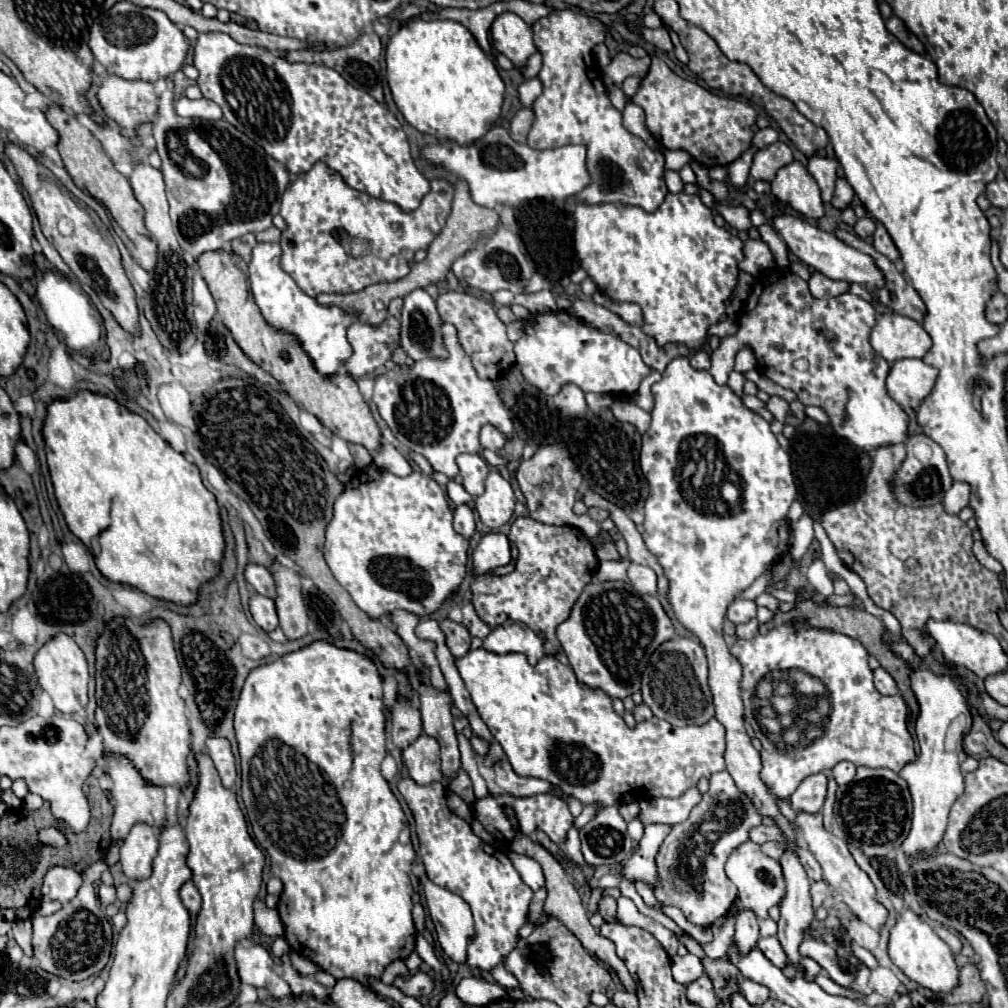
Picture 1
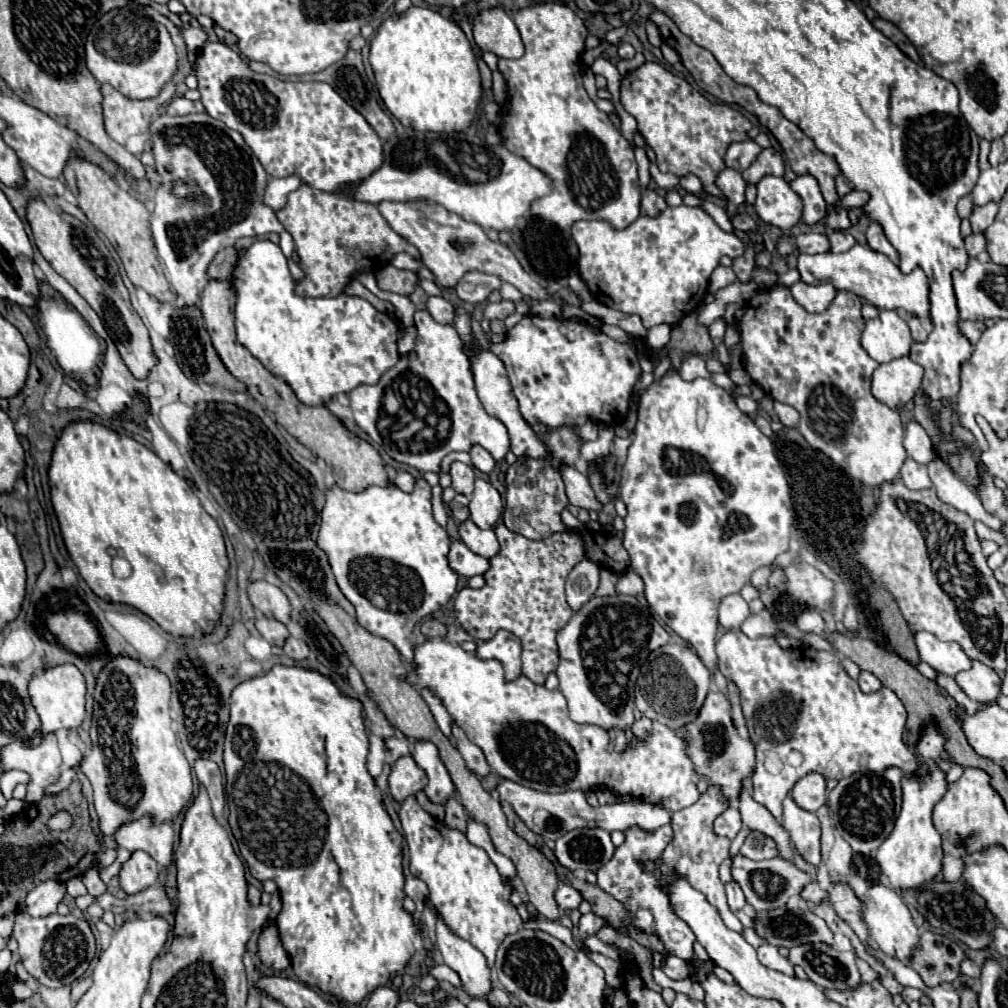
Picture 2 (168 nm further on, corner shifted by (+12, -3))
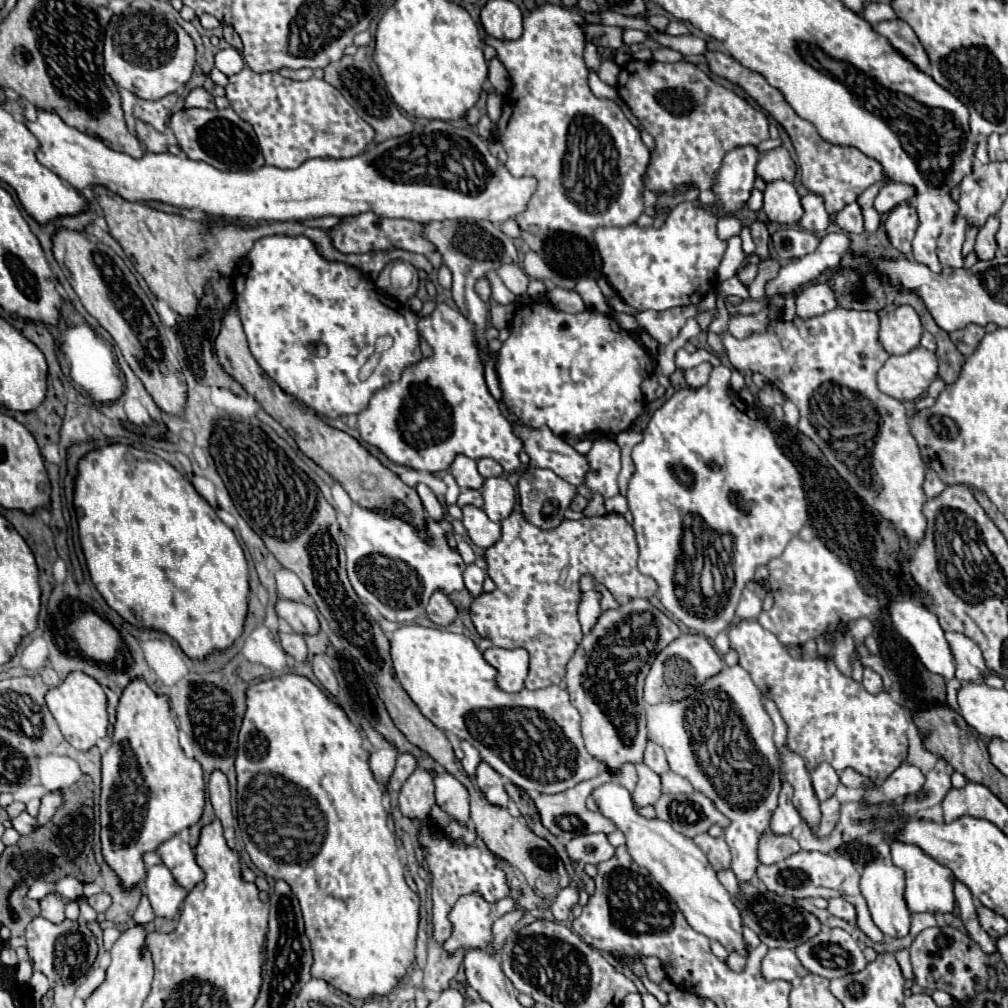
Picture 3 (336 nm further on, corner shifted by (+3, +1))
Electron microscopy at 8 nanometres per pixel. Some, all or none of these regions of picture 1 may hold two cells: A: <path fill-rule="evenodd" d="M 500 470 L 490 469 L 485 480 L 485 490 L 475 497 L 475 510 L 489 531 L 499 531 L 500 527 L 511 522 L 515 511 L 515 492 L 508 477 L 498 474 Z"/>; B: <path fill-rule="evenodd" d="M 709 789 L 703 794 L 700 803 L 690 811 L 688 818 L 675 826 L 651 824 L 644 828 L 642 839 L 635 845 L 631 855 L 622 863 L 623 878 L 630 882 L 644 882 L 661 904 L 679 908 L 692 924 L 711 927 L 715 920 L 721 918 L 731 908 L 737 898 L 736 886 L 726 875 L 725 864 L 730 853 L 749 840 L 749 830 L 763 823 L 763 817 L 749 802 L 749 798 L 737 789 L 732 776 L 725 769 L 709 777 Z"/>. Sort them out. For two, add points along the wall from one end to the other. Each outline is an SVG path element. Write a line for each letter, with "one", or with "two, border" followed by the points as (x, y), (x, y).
A: one
B: two, border (671, 827), (659, 845), (655, 856), (659, 880), (654, 890)

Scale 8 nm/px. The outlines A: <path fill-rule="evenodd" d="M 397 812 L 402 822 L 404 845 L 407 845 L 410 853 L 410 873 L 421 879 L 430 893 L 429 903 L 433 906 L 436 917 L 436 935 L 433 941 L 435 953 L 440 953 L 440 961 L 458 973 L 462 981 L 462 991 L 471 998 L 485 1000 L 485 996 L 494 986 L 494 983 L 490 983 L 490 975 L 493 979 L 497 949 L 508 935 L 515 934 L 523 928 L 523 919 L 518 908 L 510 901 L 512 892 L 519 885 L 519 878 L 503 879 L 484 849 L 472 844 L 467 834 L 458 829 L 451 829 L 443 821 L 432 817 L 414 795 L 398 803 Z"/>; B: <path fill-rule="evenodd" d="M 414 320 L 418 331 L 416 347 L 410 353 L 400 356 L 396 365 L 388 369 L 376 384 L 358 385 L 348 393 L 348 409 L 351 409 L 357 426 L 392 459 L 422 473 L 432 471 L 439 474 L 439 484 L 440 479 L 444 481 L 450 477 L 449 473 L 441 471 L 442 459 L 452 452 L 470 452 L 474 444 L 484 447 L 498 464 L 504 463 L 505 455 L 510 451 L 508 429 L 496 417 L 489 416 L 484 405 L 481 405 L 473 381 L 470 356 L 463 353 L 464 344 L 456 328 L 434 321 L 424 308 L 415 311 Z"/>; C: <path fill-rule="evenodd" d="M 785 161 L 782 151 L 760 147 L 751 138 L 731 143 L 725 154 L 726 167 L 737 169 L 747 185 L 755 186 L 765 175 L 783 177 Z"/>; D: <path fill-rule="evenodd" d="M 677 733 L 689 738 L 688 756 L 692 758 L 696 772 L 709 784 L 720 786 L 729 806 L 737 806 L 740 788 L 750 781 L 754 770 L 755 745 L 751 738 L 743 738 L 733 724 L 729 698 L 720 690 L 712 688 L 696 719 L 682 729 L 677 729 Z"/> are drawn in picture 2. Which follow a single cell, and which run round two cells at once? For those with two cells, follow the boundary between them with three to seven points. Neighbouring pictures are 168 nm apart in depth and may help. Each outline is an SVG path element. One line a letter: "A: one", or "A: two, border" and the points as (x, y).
A: two, border (434, 908), (444, 922), (458, 936), (468, 940), (483, 955), (486, 965), (492, 971)
B: one
C: two, border (762, 147), (751, 163), (740, 171)
D: one

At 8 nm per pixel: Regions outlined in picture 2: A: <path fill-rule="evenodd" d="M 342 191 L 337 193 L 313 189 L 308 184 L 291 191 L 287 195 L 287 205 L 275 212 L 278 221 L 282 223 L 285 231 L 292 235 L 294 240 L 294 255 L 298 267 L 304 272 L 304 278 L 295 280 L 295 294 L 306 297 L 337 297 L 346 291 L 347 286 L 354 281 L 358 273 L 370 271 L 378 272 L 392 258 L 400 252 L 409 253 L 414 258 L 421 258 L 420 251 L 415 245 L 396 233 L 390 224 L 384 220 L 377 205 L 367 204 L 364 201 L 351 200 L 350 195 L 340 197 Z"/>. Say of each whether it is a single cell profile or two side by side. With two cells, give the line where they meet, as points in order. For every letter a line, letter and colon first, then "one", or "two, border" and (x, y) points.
A: one

